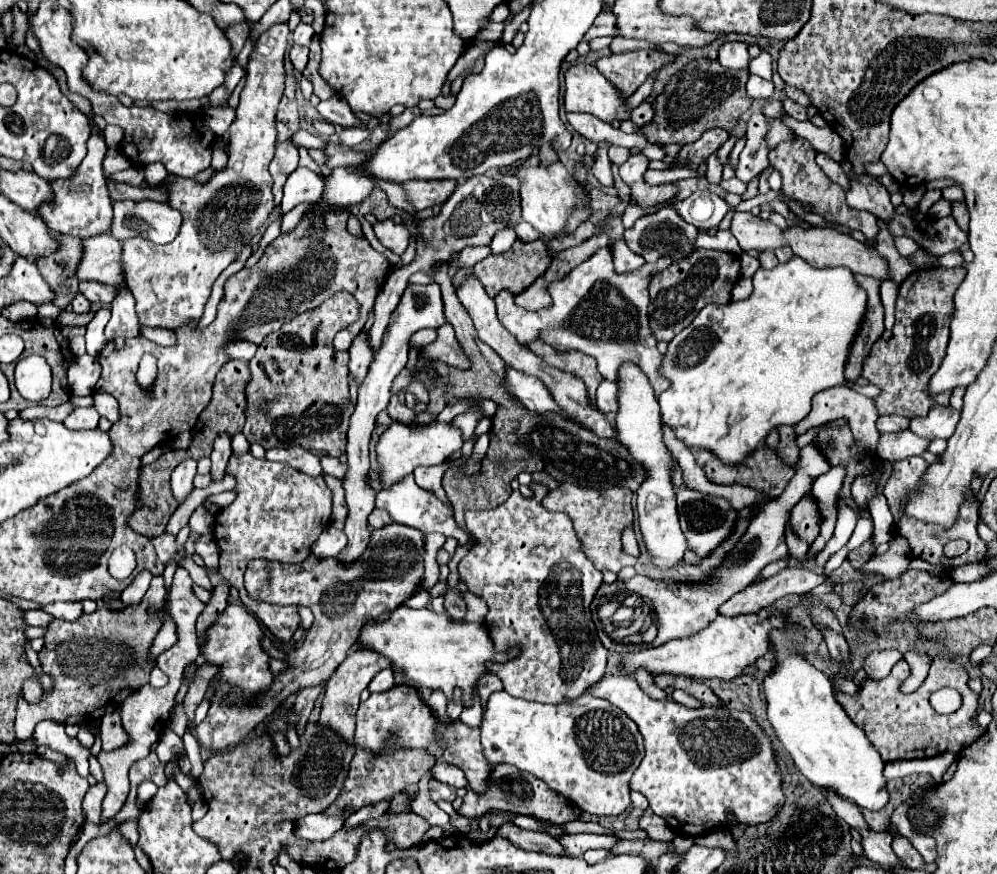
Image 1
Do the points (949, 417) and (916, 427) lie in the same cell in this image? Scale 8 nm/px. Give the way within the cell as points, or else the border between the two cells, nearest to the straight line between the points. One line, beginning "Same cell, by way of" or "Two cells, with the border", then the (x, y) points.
Same cell, by way of (933, 424)

